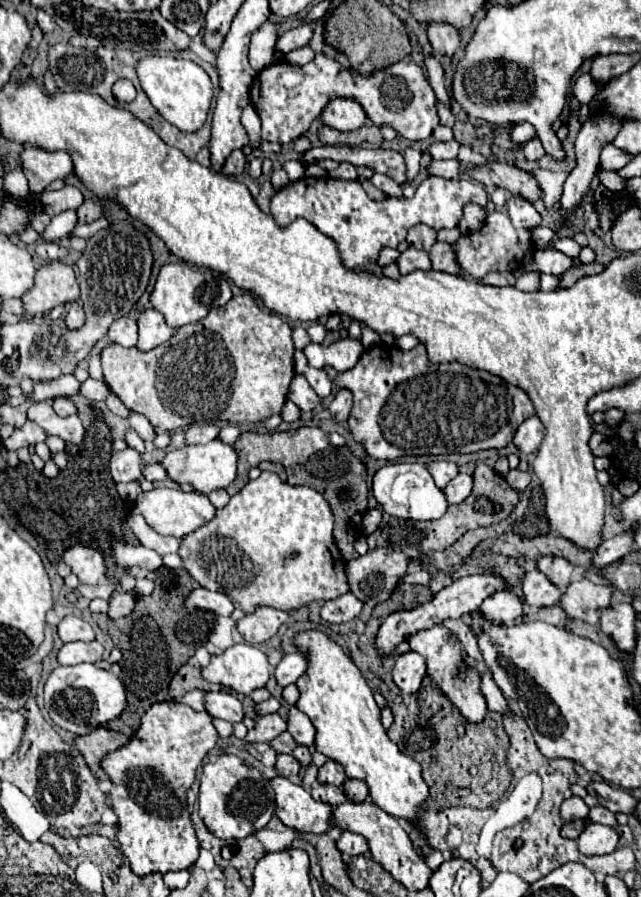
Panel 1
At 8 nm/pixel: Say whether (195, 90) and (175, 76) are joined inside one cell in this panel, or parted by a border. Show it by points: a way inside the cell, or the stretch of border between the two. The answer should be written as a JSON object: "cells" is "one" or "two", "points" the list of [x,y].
{"cells":"one","points":[[182,88]]}

